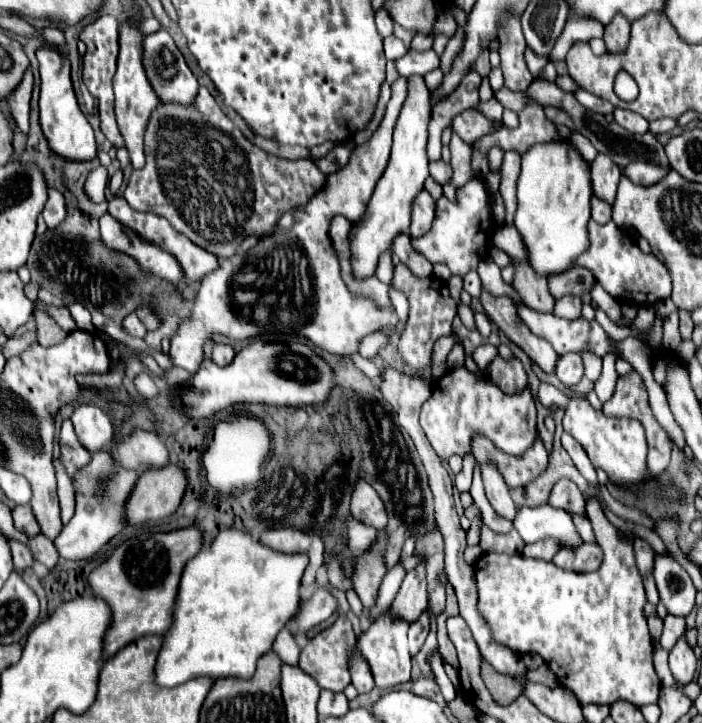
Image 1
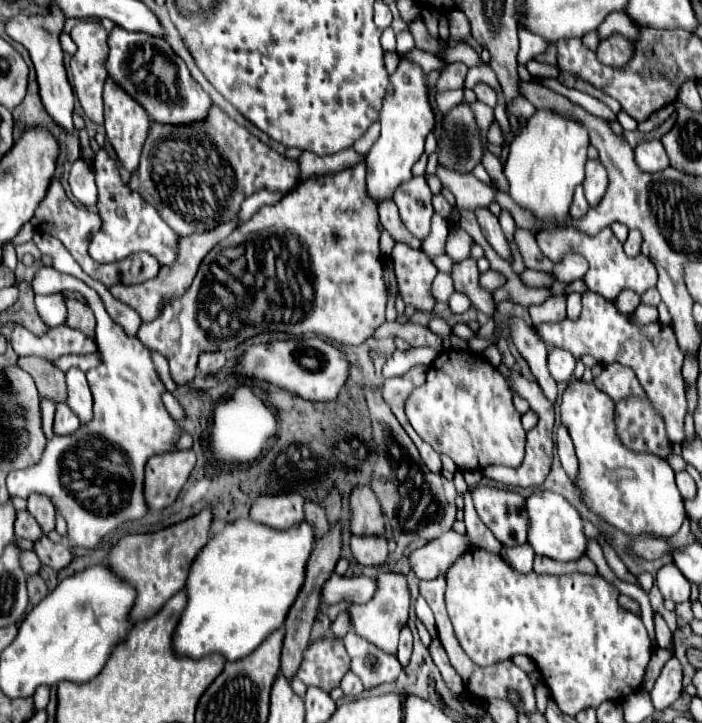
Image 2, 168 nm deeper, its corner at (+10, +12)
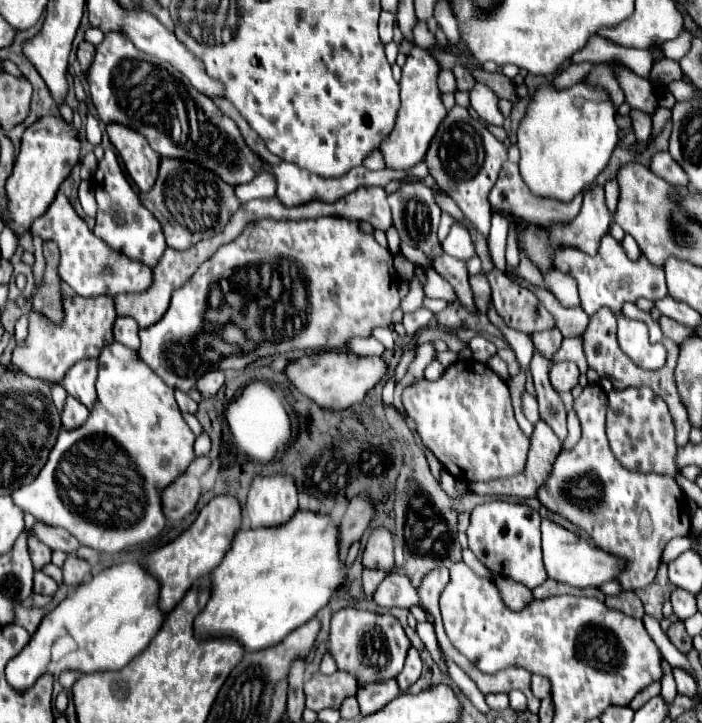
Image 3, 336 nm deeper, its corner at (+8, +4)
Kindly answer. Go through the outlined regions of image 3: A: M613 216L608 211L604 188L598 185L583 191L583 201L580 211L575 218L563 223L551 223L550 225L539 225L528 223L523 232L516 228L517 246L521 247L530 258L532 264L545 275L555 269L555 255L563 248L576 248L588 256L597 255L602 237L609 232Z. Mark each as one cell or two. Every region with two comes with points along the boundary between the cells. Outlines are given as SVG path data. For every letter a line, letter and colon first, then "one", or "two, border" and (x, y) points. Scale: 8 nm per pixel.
A: one

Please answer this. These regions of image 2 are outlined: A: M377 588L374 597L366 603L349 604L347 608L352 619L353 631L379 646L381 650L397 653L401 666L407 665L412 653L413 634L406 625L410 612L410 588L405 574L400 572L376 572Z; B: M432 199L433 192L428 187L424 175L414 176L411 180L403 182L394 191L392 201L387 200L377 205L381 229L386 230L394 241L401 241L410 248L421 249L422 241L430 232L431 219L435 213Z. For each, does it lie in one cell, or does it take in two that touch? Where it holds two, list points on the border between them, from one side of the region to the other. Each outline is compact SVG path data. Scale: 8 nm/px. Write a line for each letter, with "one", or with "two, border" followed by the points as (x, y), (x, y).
A: two, border (405, 625), (399, 630), (396, 646), (397, 652)
B: two, border (392, 201), (397, 207), (399, 218), (403, 225), (421, 241)

